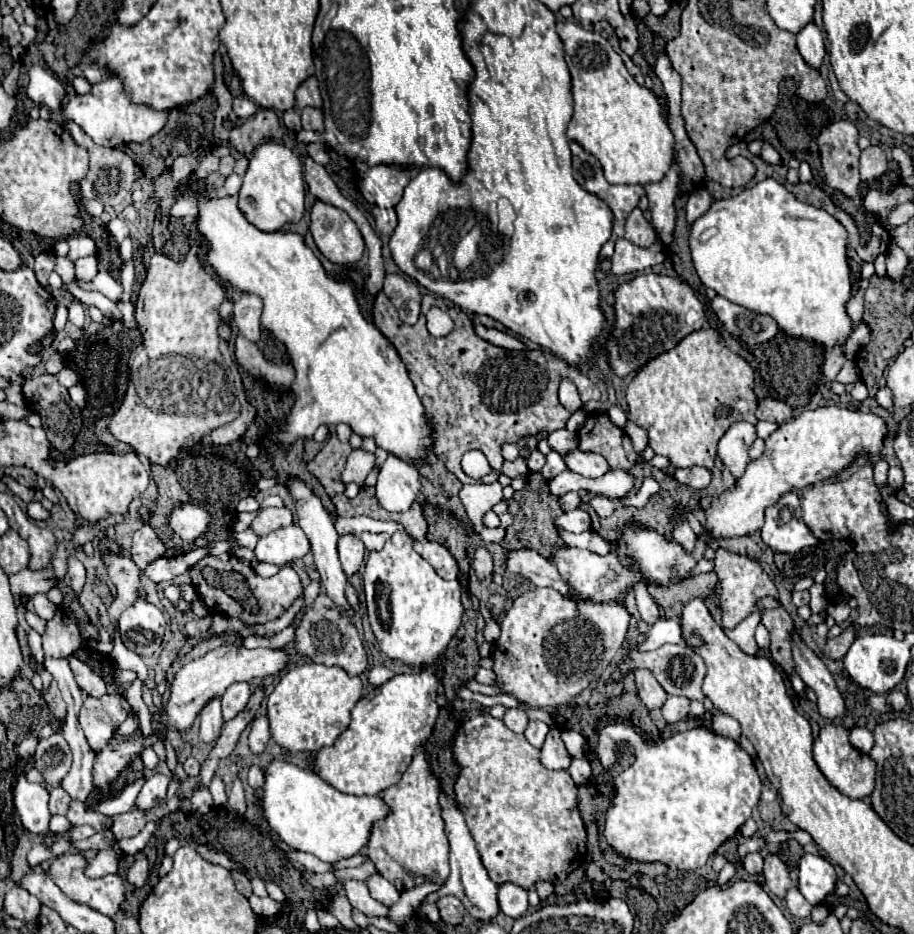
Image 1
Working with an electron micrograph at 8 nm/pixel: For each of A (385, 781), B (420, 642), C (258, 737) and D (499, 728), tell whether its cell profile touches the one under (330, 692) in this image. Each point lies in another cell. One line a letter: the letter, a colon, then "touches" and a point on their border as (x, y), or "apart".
A: touches (342, 731)
B: apart
C: touches (268, 725)
D: apart

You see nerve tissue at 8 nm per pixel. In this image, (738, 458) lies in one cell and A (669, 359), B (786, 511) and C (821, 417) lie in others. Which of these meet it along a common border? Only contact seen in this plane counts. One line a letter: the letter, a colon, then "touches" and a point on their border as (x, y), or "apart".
A: touches (727, 429)
B: apart
C: touches (744, 471)

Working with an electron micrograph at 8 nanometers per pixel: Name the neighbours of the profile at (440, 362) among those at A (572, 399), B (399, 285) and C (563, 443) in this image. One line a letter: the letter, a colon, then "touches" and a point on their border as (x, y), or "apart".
A: touches (577, 391)
B: touches (397, 312)
C: touches (557, 429)

